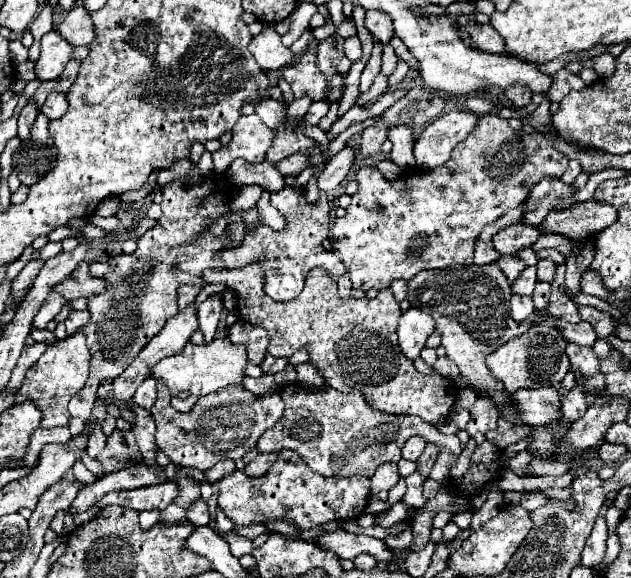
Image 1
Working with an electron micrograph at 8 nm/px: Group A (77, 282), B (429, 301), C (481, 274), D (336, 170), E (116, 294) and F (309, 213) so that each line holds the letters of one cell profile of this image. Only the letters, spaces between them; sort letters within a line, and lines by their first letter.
A
B C
D
E
F

